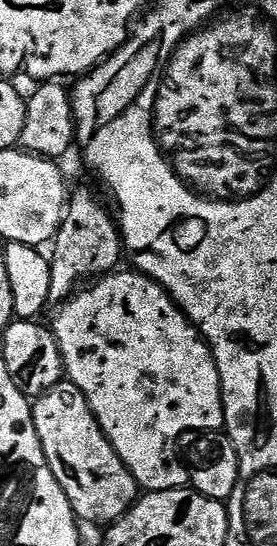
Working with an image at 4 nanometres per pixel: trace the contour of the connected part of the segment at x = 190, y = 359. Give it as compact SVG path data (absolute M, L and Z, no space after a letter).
M118 269L96 281L90 282L84 289L78 290L73 298L60 304L57 316L51 322L53 336L57 338L57 344L61 350L61 356L65 362L65 375L68 382L75 384L83 393L87 405L93 410L93 416L101 426L102 433L107 441L119 453L123 465L135 477L138 488L146 492L151 491L180 491L190 486L189 473L185 470L184 463L179 458L179 440L189 431L221 431L225 425L225 406L221 400L221 378L219 369L215 365L213 355L209 347L201 337L201 332L193 326L193 322L178 309L173 298L153 279L147 278L136 269Z

